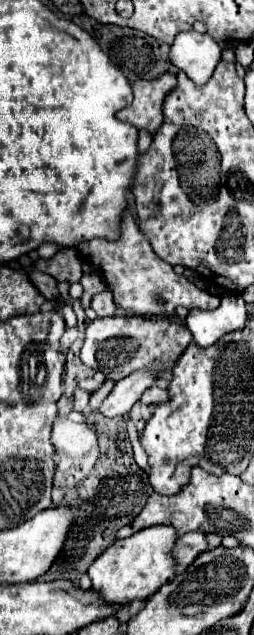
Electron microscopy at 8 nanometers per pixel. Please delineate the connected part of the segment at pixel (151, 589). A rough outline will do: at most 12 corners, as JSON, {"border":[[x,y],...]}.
{"border":[[153,525],[113,541],[93,589],[125,605],[175,577],[181,535]]}

